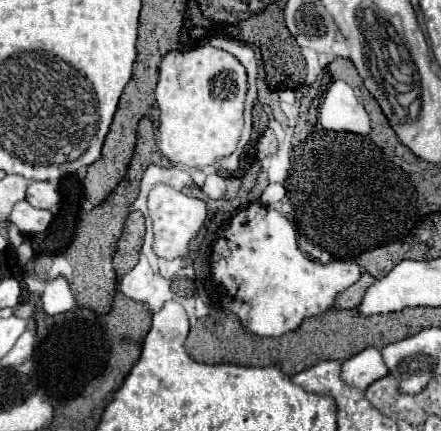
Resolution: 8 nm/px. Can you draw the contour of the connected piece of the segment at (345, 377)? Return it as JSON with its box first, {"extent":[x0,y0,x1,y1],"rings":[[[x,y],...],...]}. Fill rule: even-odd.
{"extent":[341,348,389,390],"rings":[[[365,348],[341,364],[341,380],[359,390],[367,390],[369,384],[387,374],[389,370],[385,368],[377,348]]]}

